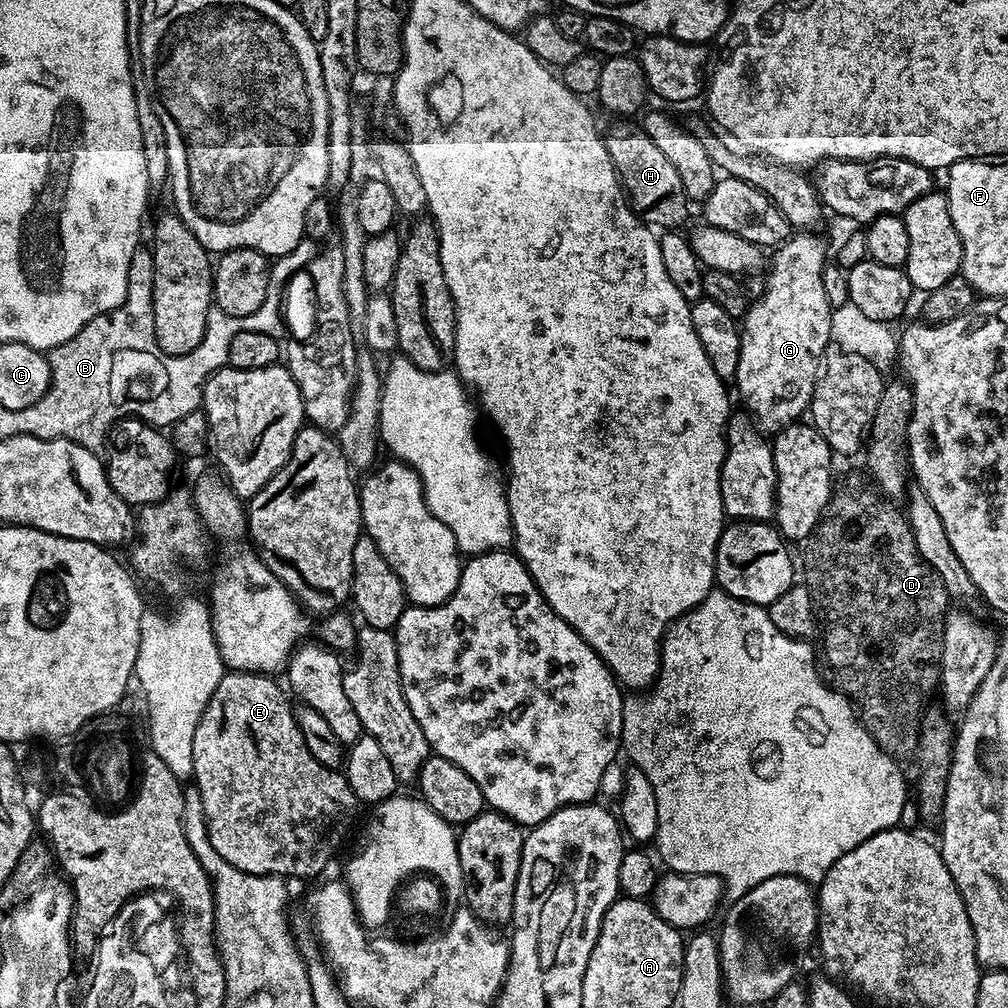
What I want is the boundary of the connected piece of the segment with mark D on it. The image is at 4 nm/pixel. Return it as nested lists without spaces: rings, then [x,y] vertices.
[[[852,476],[849,480],[844,480],[835,485],[832,489],[832,496],[828,499],[828,507],[820,521],[820,525],[816,527],[816,531],[812,533],[811,536],[808,537],[806,541],[806,547],[808,549],[804,552],[804,577],[802,577],[803,583],[812,591],[812,600],[816,604],[816,611],[818,613],[819,619],[822,621],[822,636],[824,632],[824,656],[822,652],[822,660],[828,663],[828,676],[827,679],[830,681],[831,687],[835,689],[837,692],[844,693],[845,696],[848,697],[849,700],[852,701],[853,705],[858,709],[859,719],[862,721],[865,728],[868,729],[868,733],[872,735],[874,738],[874,742],[878,742],[878,746],[883,750],[887,756],[893,758],[901,758],[900,756],[908,756],[911,757],[913,753],[915,753],[916,749],[920,746],[920,720],[926,711],[926,705],[928,699],[932,696],[932,691],[937,691],[938,685],[940,683],[940,655],[942,654],[942,638],[944,637],[944,627],[946,626],[946,618],[948,617],[950,611],[950,597],[948,595],[948,591],[946,590],[946,586],[942,582],[942,578],[938,578],[938,574],[934,571],[933,568],[928,565],[928,563],[922,558],[922,554],[918,554],[918,546],[914,542],[914,534],[912,533],[912,527],[908,525],[907,515],[903,511],[900,512],[895,508],[893,501],[891,499],[885,498],[875,487],[869,486],[867,488],[866,485],[863,484],[862,481],[859,480],[858,477]]]

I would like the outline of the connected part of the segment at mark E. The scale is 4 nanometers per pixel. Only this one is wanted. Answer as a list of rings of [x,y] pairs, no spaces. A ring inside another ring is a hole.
[[[229,671],[218,682],[202,718],[198,718],[198,730],[194,730],[194,766],[191,779],[201,795],[202,810],[205,812],[205,822],[208,824],[210,843],[231,866],[238,866],[246,874],[255,876],[316,876],[332,860],[336,847],[344,840],[352,819],[356,816],[358,801],[354,790],[350,790],[348,777],[343,771],[322,766],[310,750],[306,750],[306,742],[302,738],[302,730],[298,730],[298,722],[293,701],[288,701],[289,693],[275,684],[271,675],[262,672]]]

